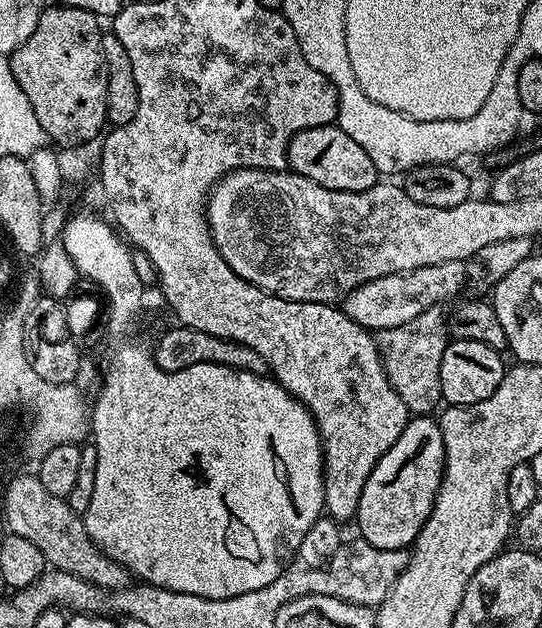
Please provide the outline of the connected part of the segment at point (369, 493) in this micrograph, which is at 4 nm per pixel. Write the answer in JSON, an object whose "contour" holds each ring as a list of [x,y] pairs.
{"contour":[[[429,415],[410,416],[403,435],[375,463],[375,471],[371,471],[367,487],[363,487],[355,518],[360,540],[380,549],[409,549],[431,515],[444,474],[445,447],[440,424]]]}

